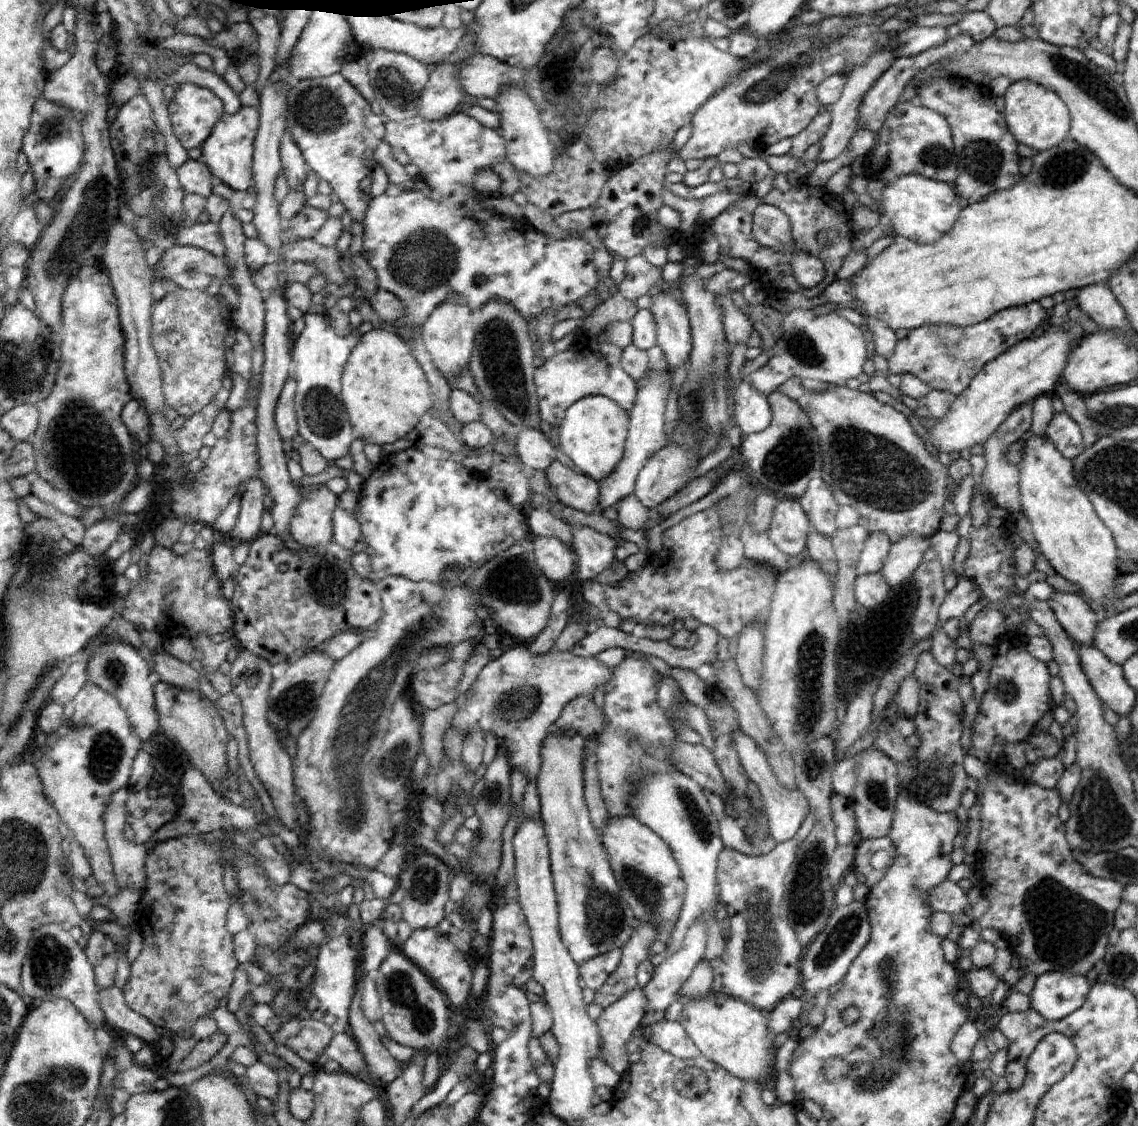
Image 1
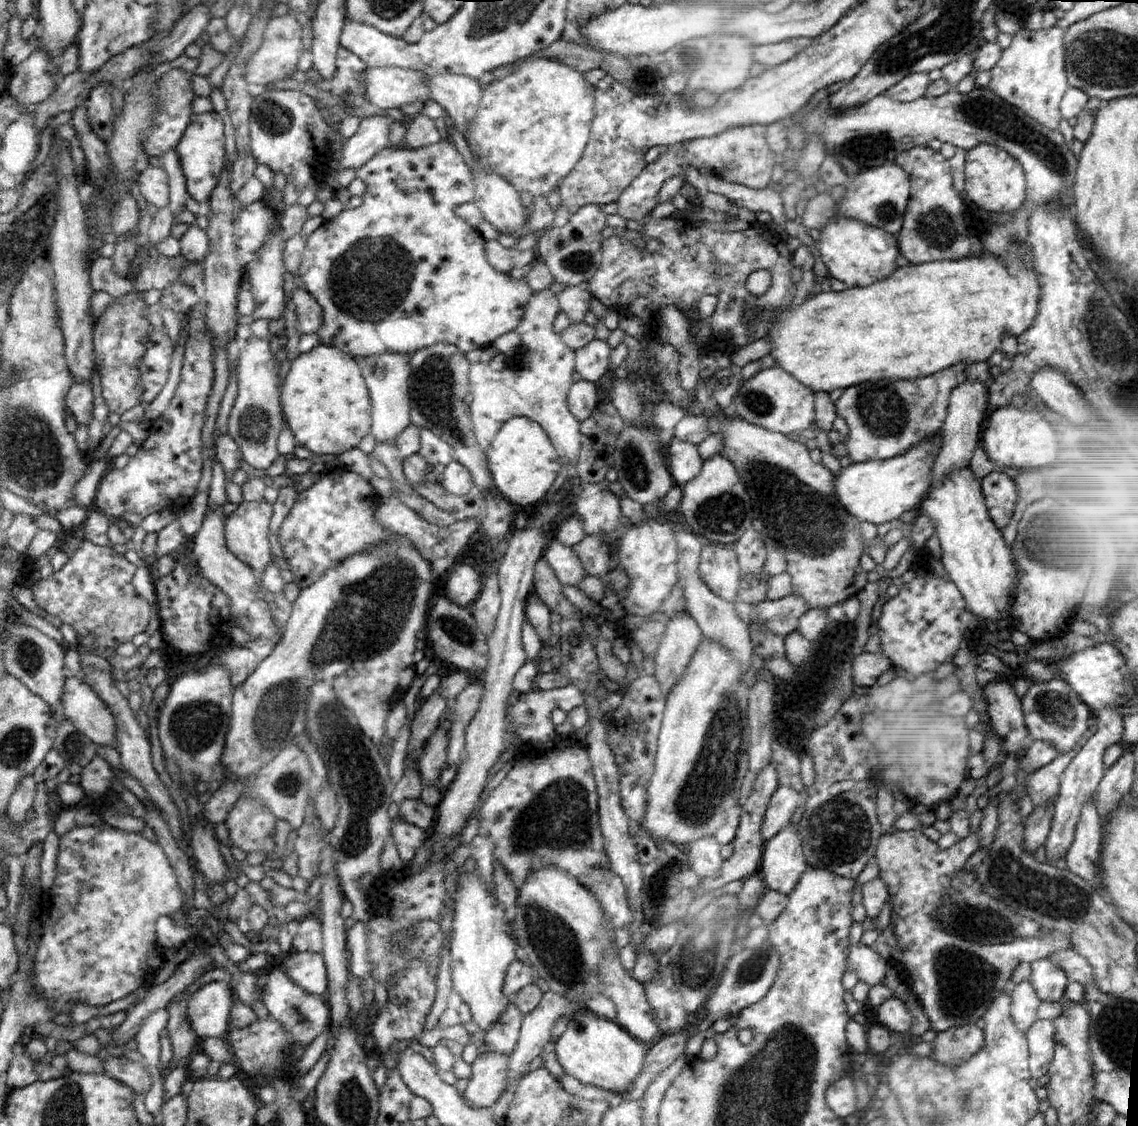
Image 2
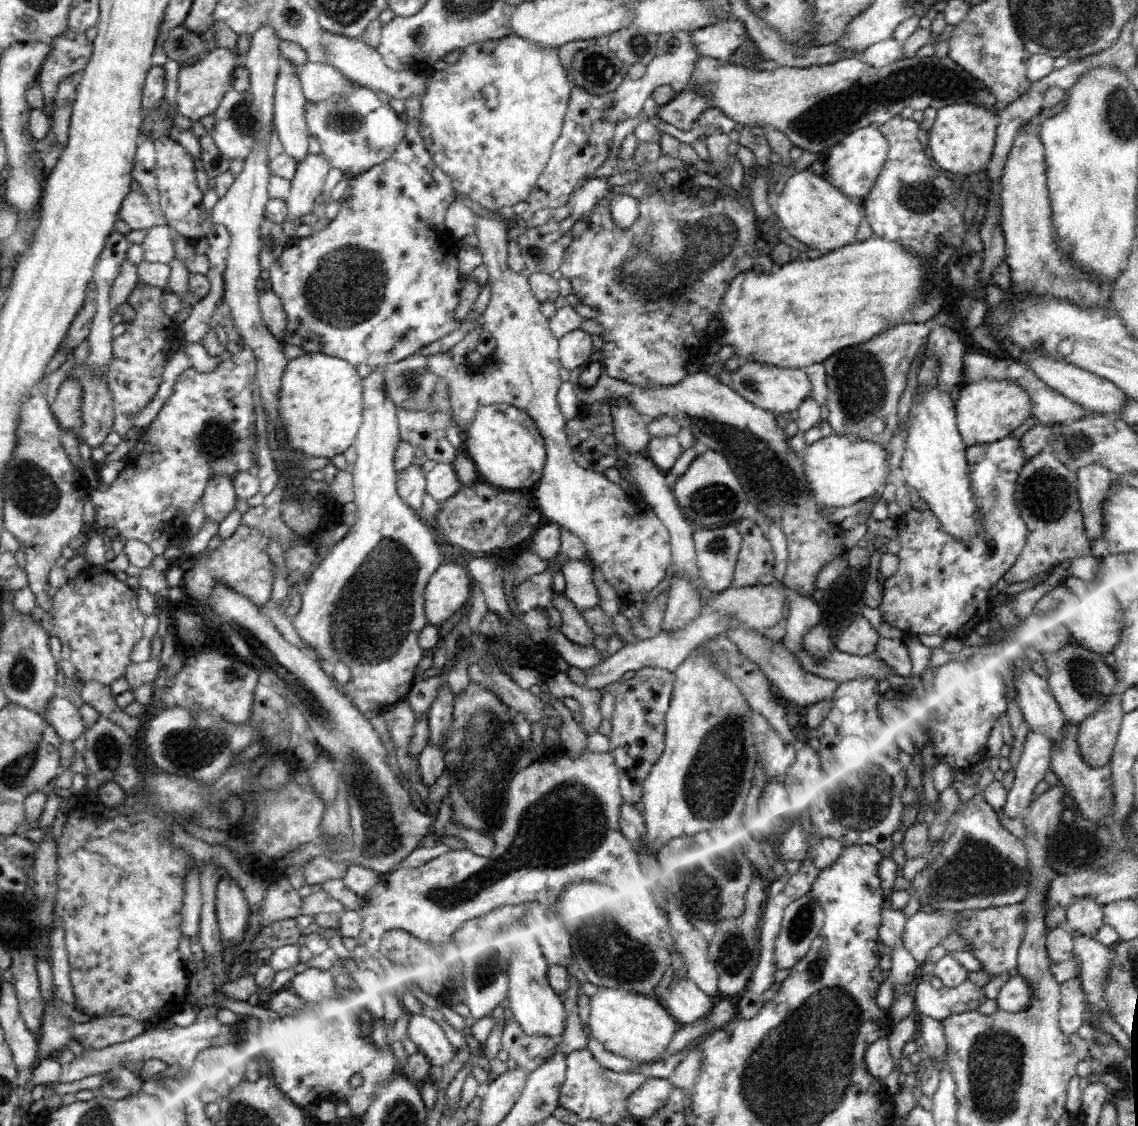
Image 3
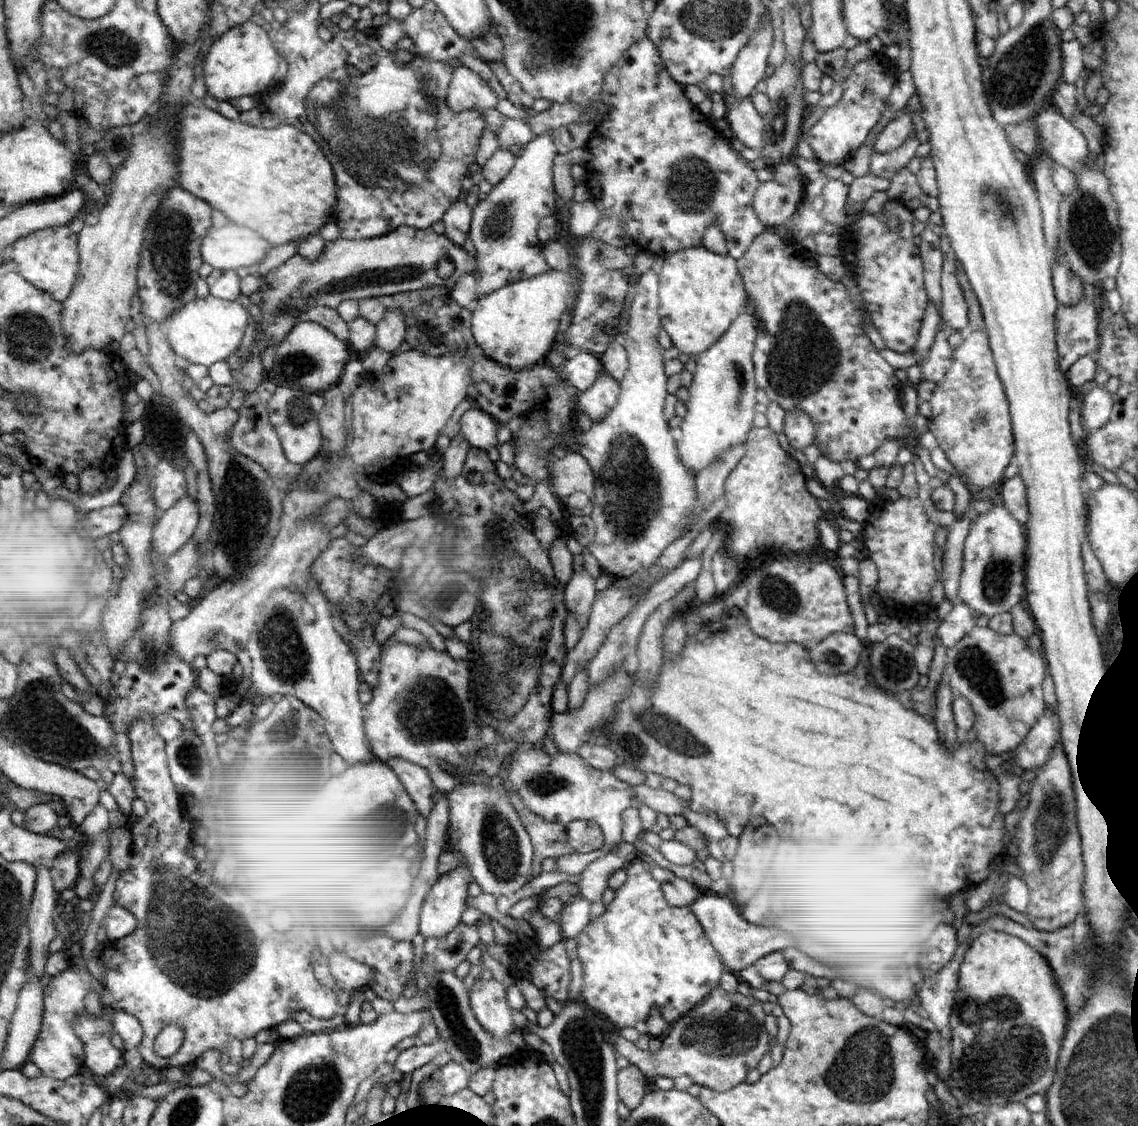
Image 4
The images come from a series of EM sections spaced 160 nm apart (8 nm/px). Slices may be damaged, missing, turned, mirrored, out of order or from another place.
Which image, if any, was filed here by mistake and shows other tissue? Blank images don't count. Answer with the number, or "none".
none

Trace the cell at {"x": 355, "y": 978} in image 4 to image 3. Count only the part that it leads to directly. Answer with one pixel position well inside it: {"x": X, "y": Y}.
{"x": 645, "y": 1104}

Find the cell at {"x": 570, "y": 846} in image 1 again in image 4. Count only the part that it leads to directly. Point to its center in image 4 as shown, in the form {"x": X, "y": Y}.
{"x": 441, "y": 910}

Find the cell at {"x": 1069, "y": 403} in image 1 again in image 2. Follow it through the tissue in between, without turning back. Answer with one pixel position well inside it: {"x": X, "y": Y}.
{"x": 1031, "y": 484}

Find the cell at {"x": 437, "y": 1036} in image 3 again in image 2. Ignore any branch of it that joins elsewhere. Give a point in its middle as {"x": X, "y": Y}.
{"x": 416, "y": 1071}

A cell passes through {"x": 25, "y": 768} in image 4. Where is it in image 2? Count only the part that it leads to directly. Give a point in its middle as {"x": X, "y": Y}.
{"x": 870, "y": 968}

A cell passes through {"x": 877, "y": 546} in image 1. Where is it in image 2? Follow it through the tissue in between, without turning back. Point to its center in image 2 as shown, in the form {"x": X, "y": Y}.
{"x": 783, "y": 616}

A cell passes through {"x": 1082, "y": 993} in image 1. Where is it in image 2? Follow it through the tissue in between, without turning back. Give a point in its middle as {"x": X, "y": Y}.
{"x": 960, "y": 1044}

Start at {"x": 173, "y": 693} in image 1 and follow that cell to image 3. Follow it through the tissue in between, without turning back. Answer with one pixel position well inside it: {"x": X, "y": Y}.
{"x": 66, "y": 717}

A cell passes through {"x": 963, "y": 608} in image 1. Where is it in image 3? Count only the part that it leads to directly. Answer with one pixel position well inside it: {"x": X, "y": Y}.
{"x": 861, "y": 639}

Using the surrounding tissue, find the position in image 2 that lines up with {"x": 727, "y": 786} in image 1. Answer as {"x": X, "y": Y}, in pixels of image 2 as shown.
{"x": 636, "y": 826}

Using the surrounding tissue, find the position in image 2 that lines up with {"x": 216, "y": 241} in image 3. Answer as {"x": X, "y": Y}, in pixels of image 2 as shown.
{"x": 239, "y": 227}

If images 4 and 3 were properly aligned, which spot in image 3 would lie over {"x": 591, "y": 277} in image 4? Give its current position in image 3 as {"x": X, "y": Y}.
{"x": 435, "y": 388}

